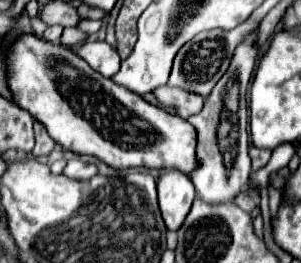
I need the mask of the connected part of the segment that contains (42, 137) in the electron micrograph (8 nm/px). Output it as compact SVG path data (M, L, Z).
M35 120L35 140L37 140L37 144L35 144L35 148L31 150L31 154L33 154L35 158L47 156L47 154L55 148L55 140L47 134L45 126L43 126L39 120Z

